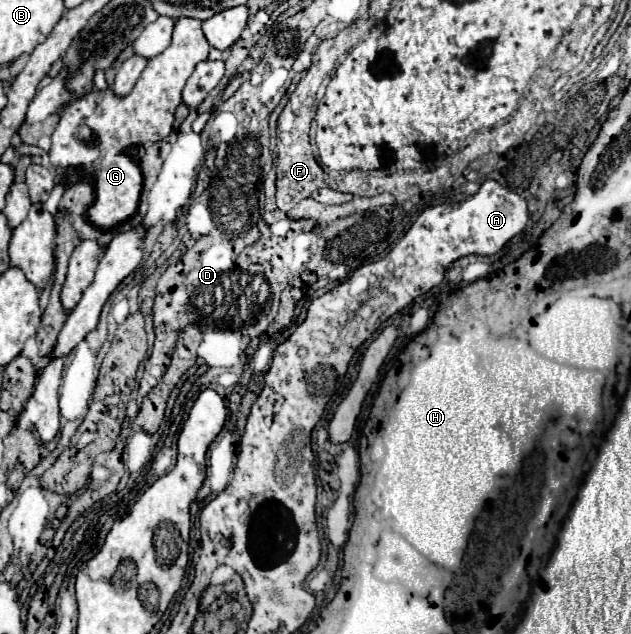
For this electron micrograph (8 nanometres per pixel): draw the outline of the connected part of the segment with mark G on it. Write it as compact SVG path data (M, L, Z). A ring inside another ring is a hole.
M179 18L175 22L173 30L173 42L157 60L149 60L145 70L141 72L135 88L131 90L129 96L117 98L113 96L111 88L107 90L93 90L85 98L75 100L71 106L63 108L61 120L57 130L51 136L51 150L49 150L49 160L53 166L81 166L85 172L89 172L95 178L95 204L87 210L87 218L93 226L101 230L113 230L125 220L129 220L137 212L139 196L143 190L143 176L141 169L128 155L123 154L125 148L133 144L143 144L143 142L157 142L169 136L171 126L173 126L173 112L181 104L181 90L187 82L187 78L193 74L195 66L203 60L207 60L209 54L209 42L205 40L205 34L201 30L201 22L193 18Z

